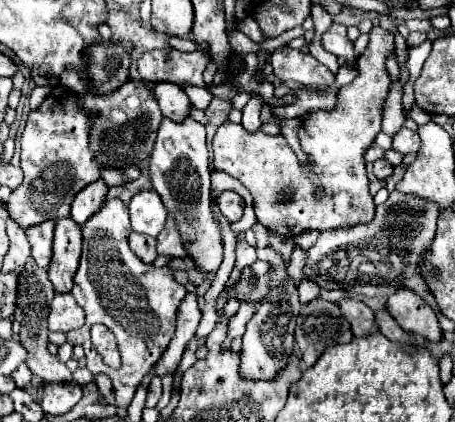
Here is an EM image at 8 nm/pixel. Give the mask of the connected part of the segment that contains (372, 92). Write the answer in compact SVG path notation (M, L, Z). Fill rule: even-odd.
M379 26L373 28L369 36L369 48L357 58L357 78L337 90L335 108L311 112L299 128L301 148L313 160L311 168L304 168L297 162L297 154L281 134L269 136L263 130L249 132L243 124L229 120L217 128L212 141L215 168L233 176L249 190L257 220L283 238L295 238L305 230L323 232L327 228L351 226L373 218L375 204L369 194L363 154L381 130L381 108L391 86L385 58L393 52L395 43L394 35ZM315 186L325 190L321 200L313 196ZM283 190L293 190L293 198L283 200Z

